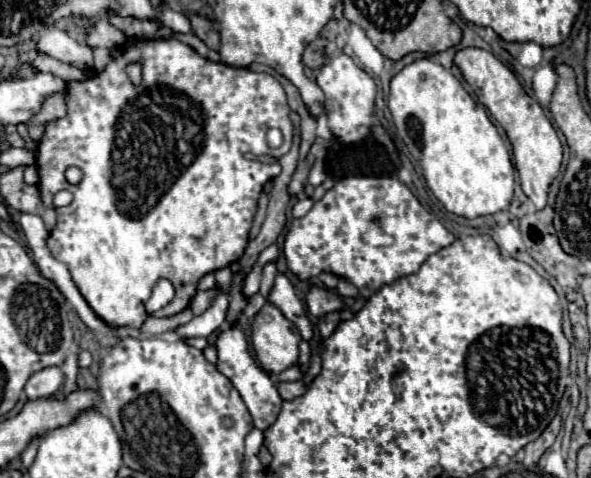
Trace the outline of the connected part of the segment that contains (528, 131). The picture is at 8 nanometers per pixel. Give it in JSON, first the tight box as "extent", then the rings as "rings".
{"extent":[454,48,562,210],"rings":[[[464,48],[456,52],[454,62],[460,68],[464,80],[472,86],[480,104],[484,104],[494,116],[494,120],[506,130],[512,144],[514,166],[520,176],[522,190],[532,200],[536,210],[544,210],[548,202],[550,182],[554,182],[554,178],[558,176],[562,162],[562,144],[556,136],[554,126],[544,116],[540,104],[524,92],[514,72],[506,68],[494,54],[480,48]]]}

